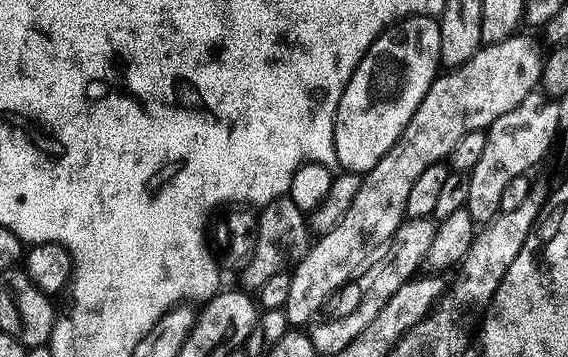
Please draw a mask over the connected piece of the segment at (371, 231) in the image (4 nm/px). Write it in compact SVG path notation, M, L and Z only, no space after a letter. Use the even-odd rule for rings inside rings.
M522 34L509 36L498 44L486 44L474 54L467 62L463 62L457 68L442 71L434 80L433 85L427 90L427 94L419 102L415 114L411 114L411 122L403 130L403 134L375 162L375 166L369 172L361 176L361 185L347 210L339 218L334 228L328 229L325 236L318 244L313 244L305 252L305 257L297 264L297 269L291 272L291 294L287 294L287 302L284 306L285 317L290 325L305 326L309 319L328 302L331 301L346 287L348 280L358 275L378 255L377 252L386 247L392 240L395 230L405 220L405 207L407 197L411 195L411 186L419 182L419 174L427 170L427 166L440 164L448 157L451 146L463 138L463 134L480 132L488 129L507 110L515 110L527 94L531 94L541 83L542 53L537 53L537 48Z

